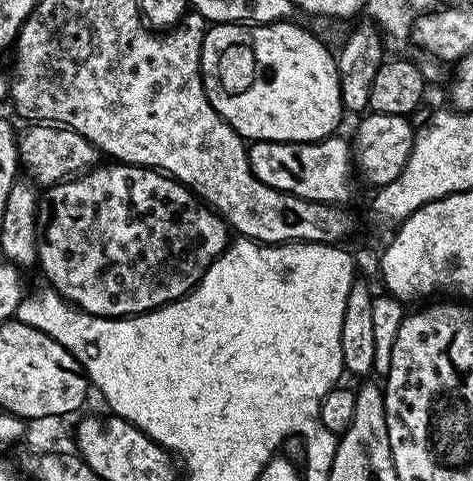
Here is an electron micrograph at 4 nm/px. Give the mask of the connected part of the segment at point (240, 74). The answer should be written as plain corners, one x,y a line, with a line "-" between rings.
298,21
285,23
215,23
207,30
202,42
202,84
206,96
214,111
232,125
239,135
247,141
276,141
277,143
317,143
320,139
329,139
335,134
338,122
344,116
342,98
340,97
340,77
338,76
338,61
335,52
329,51
312,32
306,27
301,27

